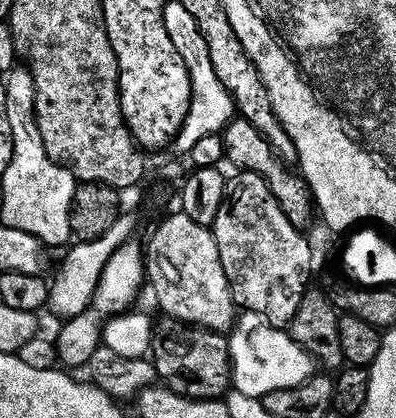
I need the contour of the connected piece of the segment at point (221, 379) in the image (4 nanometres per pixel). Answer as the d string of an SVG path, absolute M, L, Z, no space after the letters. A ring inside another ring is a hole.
M162 316L160 320L156 322L151 346L151 360L157 368L160 384L193 401L220 398L231 385L228 336L215 329L203 329L198 324L185 324L173 317Z

